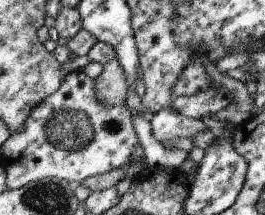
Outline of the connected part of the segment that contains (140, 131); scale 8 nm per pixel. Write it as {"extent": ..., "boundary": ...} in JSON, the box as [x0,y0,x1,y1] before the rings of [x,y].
{"extent":[131,112,186,170],"boundary":[[[132,112],[131,118],[134,131],[138,138],[138,144],[143,148],[143,159],[146,164],[150,167],[157,165],[167,170],[180,170],[186,152],[175,150],[174,153],[171,153],[163,144],[158,143],[153,138],[150,131],[150,120],[143,118],[141,114],[133,114]]]}

